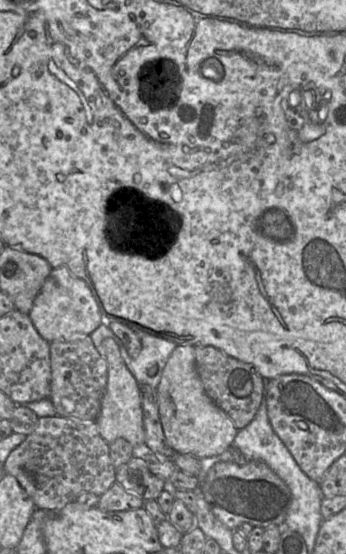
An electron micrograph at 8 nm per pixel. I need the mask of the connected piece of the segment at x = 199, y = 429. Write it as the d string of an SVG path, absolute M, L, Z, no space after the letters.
M177 345L164 367L157 395L159 416L169 445L178 453L201 459L220 455L229 449L238 429L205 393L196 369L194 347Z

